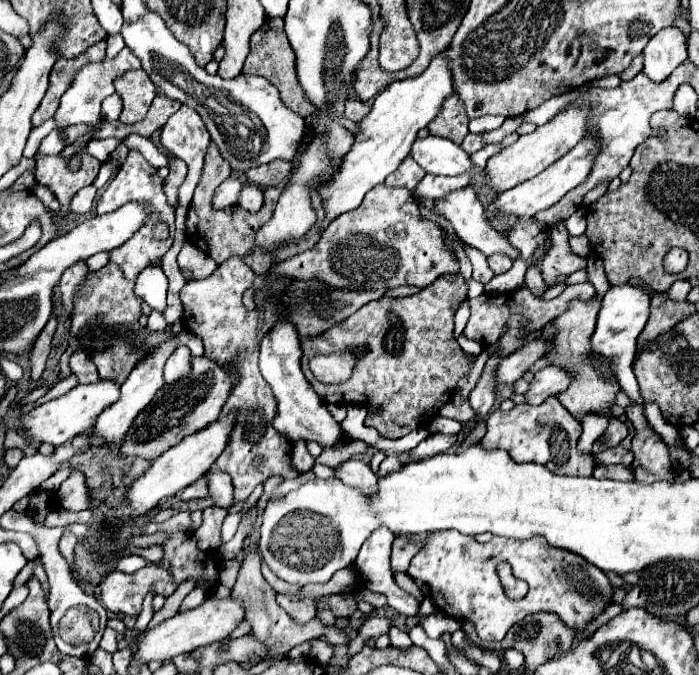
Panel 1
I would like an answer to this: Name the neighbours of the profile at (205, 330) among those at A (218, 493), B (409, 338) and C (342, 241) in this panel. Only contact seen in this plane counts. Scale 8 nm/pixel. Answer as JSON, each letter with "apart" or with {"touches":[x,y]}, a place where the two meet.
{"A":{"touches":[231,480]},"B":{"touches":[347,317]},"C":{"touches":[336,286]}}

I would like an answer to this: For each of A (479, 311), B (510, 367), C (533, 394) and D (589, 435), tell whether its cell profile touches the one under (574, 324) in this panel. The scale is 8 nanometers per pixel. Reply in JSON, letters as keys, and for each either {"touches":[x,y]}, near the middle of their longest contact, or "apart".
{"A":{"touches":[567,307]},"B":{"touches":[544,345]},"C":{"touches":[568,375]},"D":{"touches":[595,413]}}

